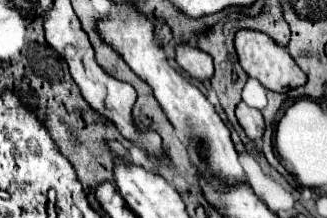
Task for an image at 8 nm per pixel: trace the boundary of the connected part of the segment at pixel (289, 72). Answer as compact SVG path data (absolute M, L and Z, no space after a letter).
M241 29L241 31L237 31L237 35L235 35L235 49L237 49L239 63L245 69L245 73L249 77L255 77L265 89L281 91L283 93L283 91L289 91L289 89L295 89L295 87L303 85L305 79L307 79L305 73L291 59L291 55L287 53L287 49L281 47L281 45L277 45L265 33L259 33L255 29Z

